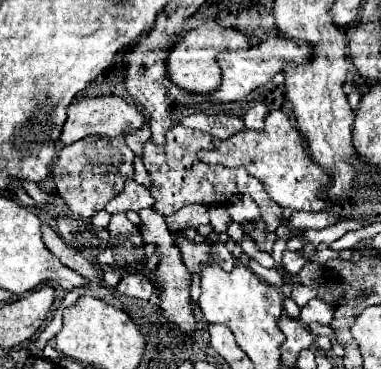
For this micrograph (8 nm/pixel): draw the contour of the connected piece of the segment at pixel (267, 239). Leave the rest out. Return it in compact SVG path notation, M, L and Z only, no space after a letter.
M258 221L258 229L252 229L248 223L244 223L242 227L244 227L246 233L250 233L250 235L254 237L254 241L258 243L260 249L264 249L264 251L268 251L268 253L272 251L272 245L274 245L274 233L266 233L266 231L264 231L264 221Z

